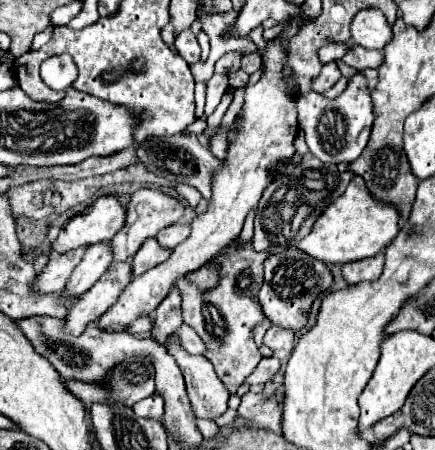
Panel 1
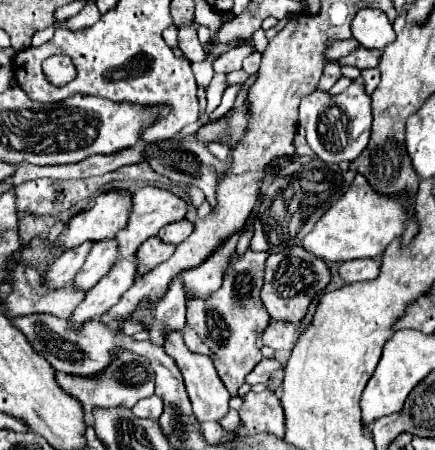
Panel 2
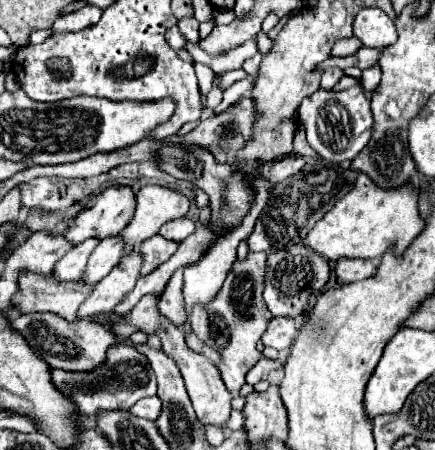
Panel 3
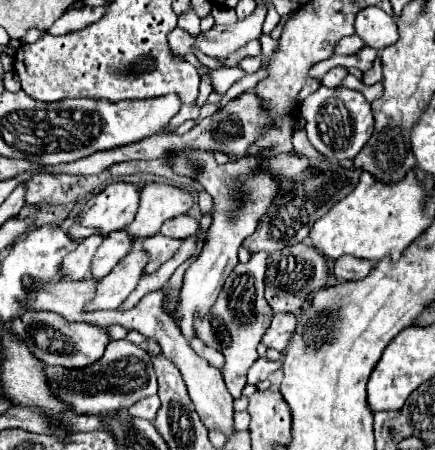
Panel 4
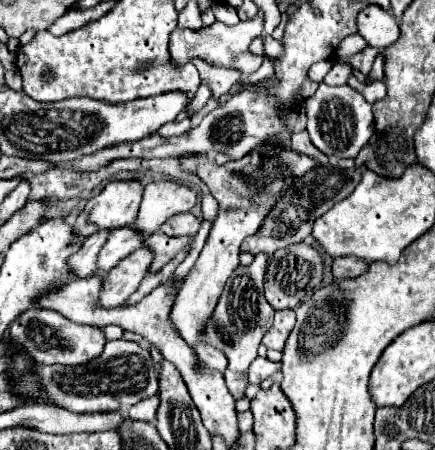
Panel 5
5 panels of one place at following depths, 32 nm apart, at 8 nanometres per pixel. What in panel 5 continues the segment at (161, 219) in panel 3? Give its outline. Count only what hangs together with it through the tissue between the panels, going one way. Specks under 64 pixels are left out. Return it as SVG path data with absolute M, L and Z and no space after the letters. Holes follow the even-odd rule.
M168 180L152 182L144 188L138 218L130 228L140 234L154 234L170 216L192 210L196 200L198 194L192 188Z

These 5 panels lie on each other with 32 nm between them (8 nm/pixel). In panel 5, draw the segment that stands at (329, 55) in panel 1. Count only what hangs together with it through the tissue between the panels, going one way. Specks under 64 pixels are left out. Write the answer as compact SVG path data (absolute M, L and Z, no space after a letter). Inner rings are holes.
M352 34L348 38L344 38L338 48L336 48L336 54L338 56L352 56L352 54L358 54L360 50L364 50L364 38L360 34Z

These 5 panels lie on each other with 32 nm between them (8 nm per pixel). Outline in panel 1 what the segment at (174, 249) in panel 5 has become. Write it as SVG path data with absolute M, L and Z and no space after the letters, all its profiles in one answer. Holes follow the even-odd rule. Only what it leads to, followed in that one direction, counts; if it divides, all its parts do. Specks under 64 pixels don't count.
M152 238L152 240L146 240L146 242L140 246L140 250L136 252L136 256L132 258L132 264L130 264L130 266L132 266L132 278L136 278L136 276L144 274L146 270L150 270L150 268L162 264L164 260L168 260L170 254L172 254L172 252L168 252L166 248L160 248L160 246L154 242L154 238Z

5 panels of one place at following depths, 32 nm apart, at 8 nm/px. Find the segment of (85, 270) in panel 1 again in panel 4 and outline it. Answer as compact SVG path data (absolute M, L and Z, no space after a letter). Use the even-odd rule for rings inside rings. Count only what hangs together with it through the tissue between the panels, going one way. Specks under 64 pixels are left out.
M124 230L112 232L112 236L106 236L92 258L92 264L90 264L92 276L90 278L96 282L102 280L126 256L126 252L132 250L132 246L134 244L132 244L132 240L128 240L128 236L124 236Z

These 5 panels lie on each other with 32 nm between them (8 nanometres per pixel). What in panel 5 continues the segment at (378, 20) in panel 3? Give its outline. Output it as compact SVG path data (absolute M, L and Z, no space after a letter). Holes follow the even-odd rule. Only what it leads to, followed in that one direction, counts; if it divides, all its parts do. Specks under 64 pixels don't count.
M368 6L358 14L358 34L364 36L368 46L374 46L378 50L388 48L398 40L400 28L396 18L390 12L384 12L382 8Z

